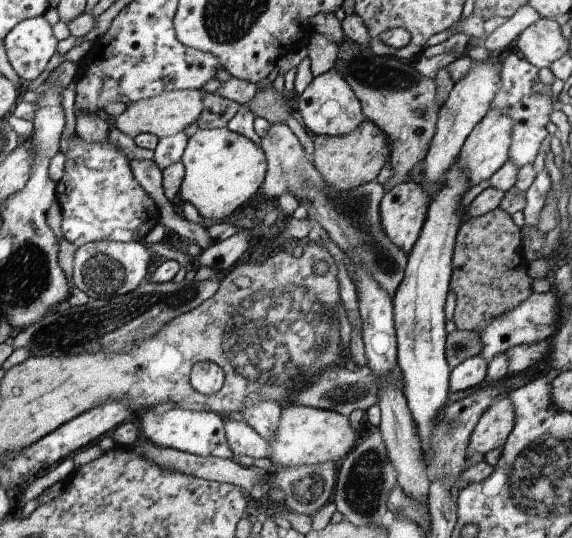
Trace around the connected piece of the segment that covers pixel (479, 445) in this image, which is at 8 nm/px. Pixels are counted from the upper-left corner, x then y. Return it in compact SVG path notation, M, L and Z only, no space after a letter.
M504 394L481 415L469 440L468 453L485 454L503 447L515 423L511 399Z

